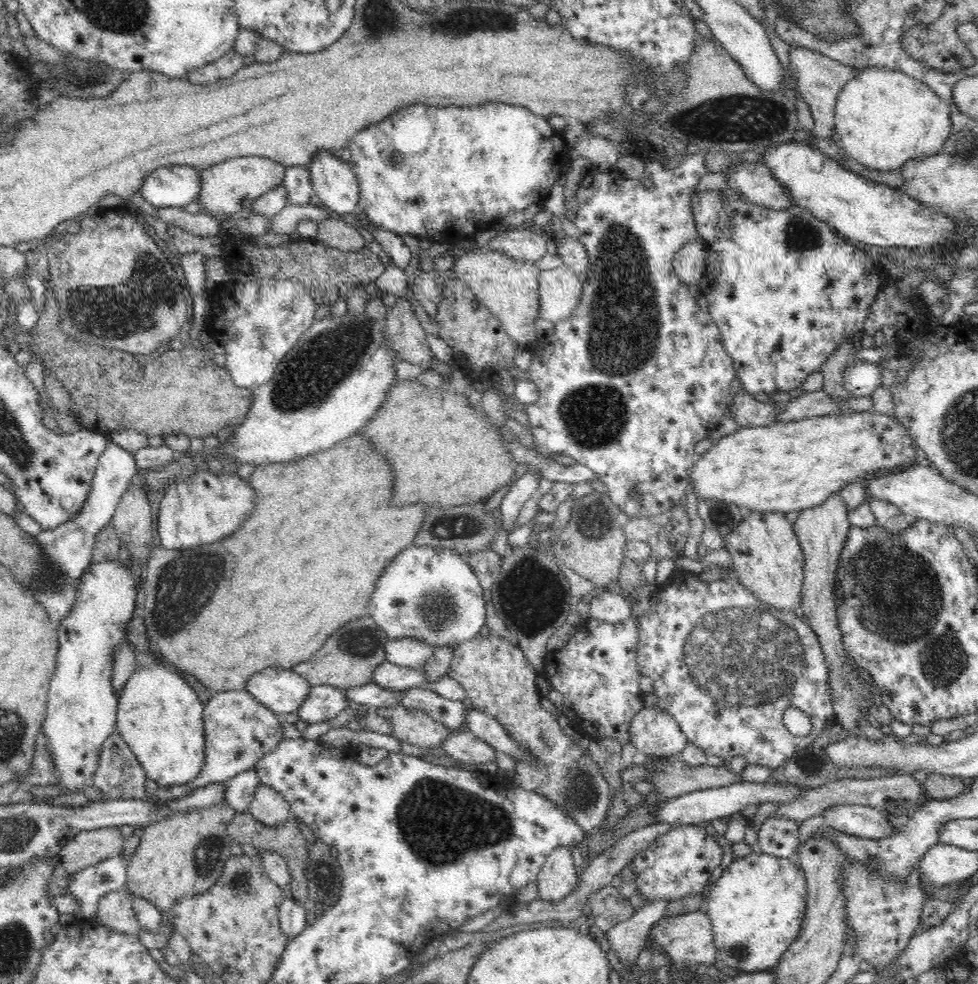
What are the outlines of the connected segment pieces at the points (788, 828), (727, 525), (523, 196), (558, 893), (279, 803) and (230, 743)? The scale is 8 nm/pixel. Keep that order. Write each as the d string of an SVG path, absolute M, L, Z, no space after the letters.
M769 816L758 830L761 852L792 859L800 846L800 823L788 817Z
M715 498L698 500L697 509L705 528L717 528L723 537L741 523L744 513L741 507Z
M500 102L480 104L480 106L464 106L464 108L460 108L460 106L458 108L456 106L454 108L452 106L428 108L424 104L410 106L408 110L400 110L379 124L359 131L347 147L350 149L349 165L353 168L360 186L358 209L369 219L369 222L384 230L396 232L410 240L412 238L429 238L438 244L440 249L451 247L465 237L475 237L478 233L499 225L502 219L508 218L510 214L522 212L532 204L542 204L548 198L552 186L565 174L564 167L571 162L568 157L568 147L566 147L566 143L562 143L562 138L562 132L557 132L552 128L546 118L537 116L523 106L510 106L510 104L500 104Z
M556 847L547 856L536 880L537 898L557 901L568 896L578 884L578 875L578 867L572 857L572 847Z
M264 784L256 789L248 812L266 826L280 826L292 815L284 794Z
M246 689L213 693L204 704L205 758L200 776L184 786L170 786L156 790L149 800L156 803L190 794L195 788L210 783L224 783L234 776L252 770L256 763L283 739L281 717L258 702Z

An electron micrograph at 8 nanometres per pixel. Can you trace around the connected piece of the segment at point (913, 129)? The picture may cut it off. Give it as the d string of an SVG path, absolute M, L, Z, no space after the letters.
M878 66L860 67L838 93L835 106L836 132L847 155L874 170L898 170L908 160L936 154L951 132L949 104L925 82L896 70Z

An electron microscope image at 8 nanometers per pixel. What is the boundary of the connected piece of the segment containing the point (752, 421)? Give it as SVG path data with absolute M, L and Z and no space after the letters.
M744 387L740 388L738 397L732 400L729 412L740 427L766 426L777 422L777 412L770 403L756 401L750 394L744 393Z

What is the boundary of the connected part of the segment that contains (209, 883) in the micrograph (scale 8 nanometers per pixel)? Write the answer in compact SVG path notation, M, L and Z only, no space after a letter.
M222 798L222 802L210 808L200 808L186 814L178 812L148 825L143 830L131 859L127 860L126 891L133 896L149 900L163 913L164 910L178 904L178 900L182 900L184 896L198 896L210 890L220 879L226 861L232 856L231 847L234 846L234 842L233 837L228 834L227 822L236 815L237 812L234 812L234 809Z

